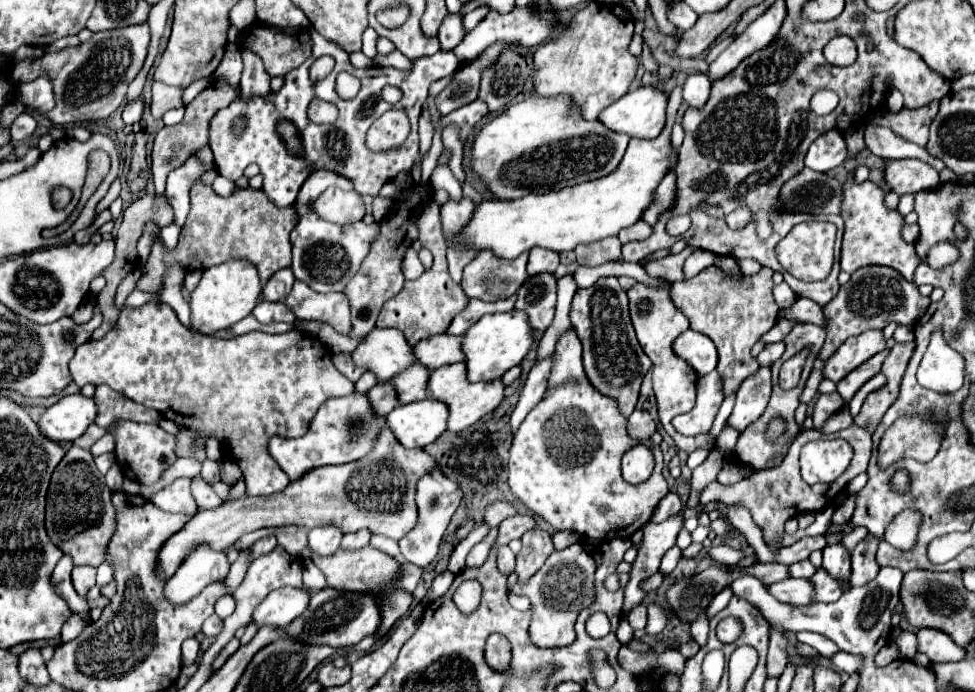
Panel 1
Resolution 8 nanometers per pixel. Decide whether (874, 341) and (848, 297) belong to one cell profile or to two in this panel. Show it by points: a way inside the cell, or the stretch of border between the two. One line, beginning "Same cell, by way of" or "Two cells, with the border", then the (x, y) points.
Two cells, with the border (826, 360), (830, 359), (837, 352), (837, 349), (844, 342), (846, 342), (847, 339), (863, 334), (865, 331), (870, 331), (871, 329), (883, 330)

